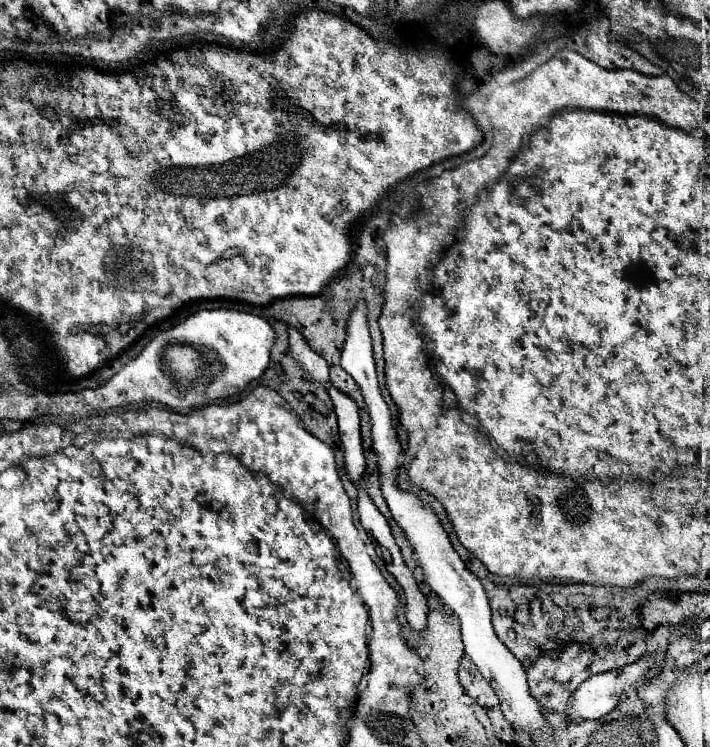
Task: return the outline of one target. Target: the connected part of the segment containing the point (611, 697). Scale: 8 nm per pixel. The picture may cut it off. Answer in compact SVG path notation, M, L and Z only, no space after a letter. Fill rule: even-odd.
M641 657L637 663L625 665L623 669L589 677L573 693L565 721L577 723L577 721L605 717L617 707L623 691L629 685L633 685L637 679L641 679L647 669L649 669L647 657Z

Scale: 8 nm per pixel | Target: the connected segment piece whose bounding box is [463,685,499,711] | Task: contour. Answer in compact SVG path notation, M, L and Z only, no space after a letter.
M475 685L475 687L463 687L465 689L465 693L467 695L471 695L471 697L475 697L477 699L477 703L483 707L483 709L495 709L495 707L499 707L499 699L495 697L495 693L491 691L491 685L489 687L481 687L481 685Z

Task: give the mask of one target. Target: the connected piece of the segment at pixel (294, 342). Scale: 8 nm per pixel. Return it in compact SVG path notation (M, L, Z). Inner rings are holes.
M289 327L289 353L291 357L305 369L307 377L325 389L329 389L329 367L321 355L317 355L307 341L303 341L303 335L299 335L293 327Z

